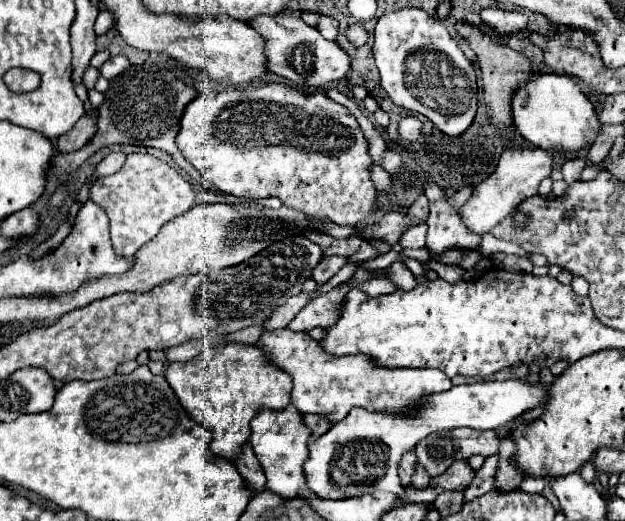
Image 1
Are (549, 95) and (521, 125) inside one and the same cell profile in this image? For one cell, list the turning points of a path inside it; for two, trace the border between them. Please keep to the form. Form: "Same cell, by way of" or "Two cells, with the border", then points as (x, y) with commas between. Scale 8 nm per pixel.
Same cell, by way of (538, 112)

